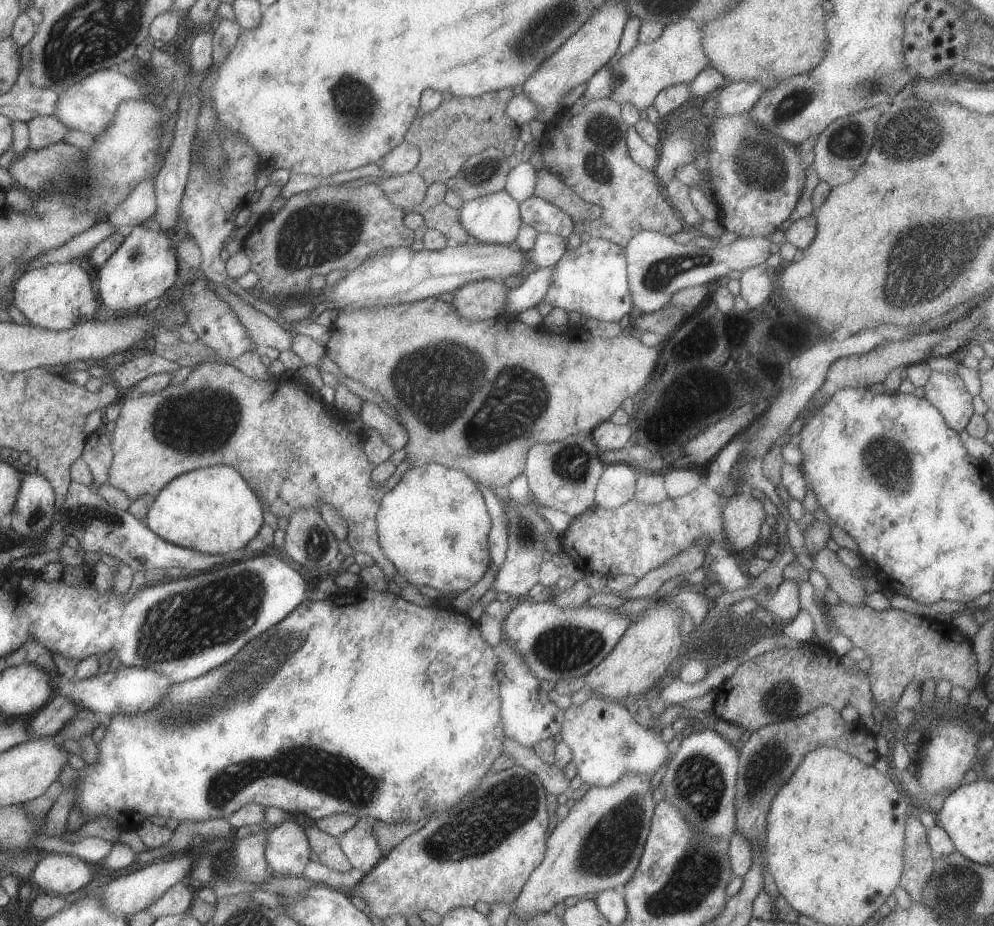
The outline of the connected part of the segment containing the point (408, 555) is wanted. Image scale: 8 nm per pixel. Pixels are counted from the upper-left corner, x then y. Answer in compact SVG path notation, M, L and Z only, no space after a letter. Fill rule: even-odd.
M437 463L407 469L391 490L383 492L376 512L379 546L396 572L413 587L430 586L445 594L467 590L490 568L490 526L482 492L475 483L462 470Z

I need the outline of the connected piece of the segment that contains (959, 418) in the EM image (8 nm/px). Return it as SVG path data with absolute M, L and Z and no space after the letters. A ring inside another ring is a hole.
M932 371L923 388L923 398L941 413L945 424L956 433L963 431L974 408L961 377L957 373Z

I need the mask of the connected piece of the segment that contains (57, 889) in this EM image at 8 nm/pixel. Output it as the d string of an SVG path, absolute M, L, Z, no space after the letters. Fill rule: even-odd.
M49 852L36 862L31 876L40 892L67 896L91 880L91 864L78 856Z

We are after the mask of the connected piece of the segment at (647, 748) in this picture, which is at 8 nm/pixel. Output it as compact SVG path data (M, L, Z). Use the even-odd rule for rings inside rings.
M592 696L582 704L571 703L564 710L564 721L560 732L563 742L571 750L570 762L576 767L577 778L581 784L589 784L590 787L606 787L627 773L654 774L667 756L667 743L663 742L660 734L651 732L649 728L638 725L629 711L615 700L608 700L601 696Z

